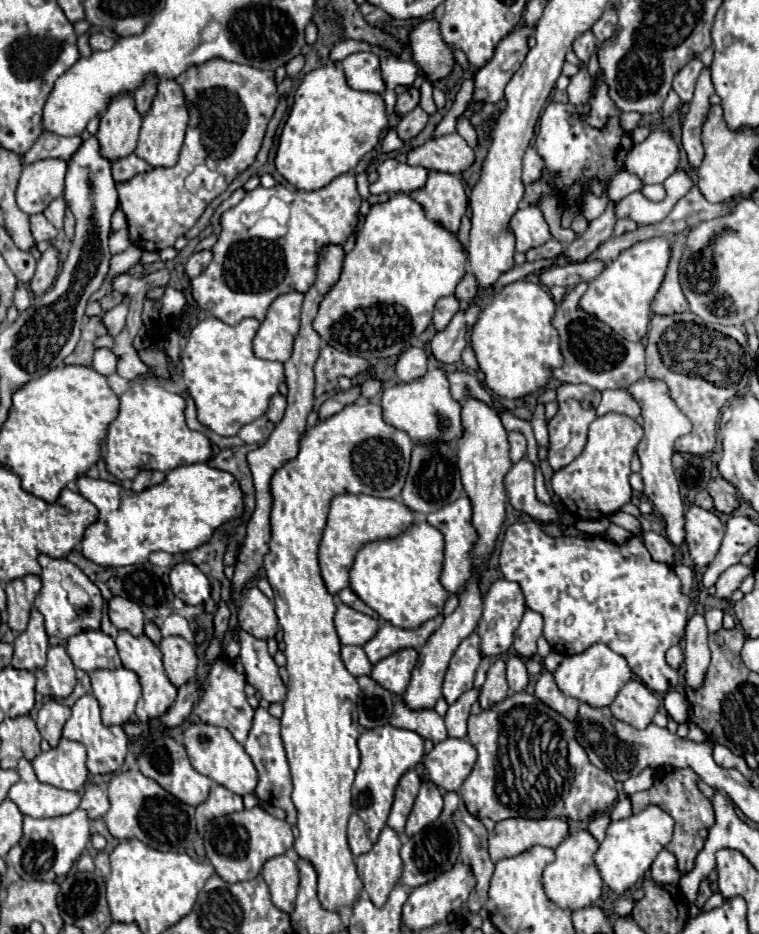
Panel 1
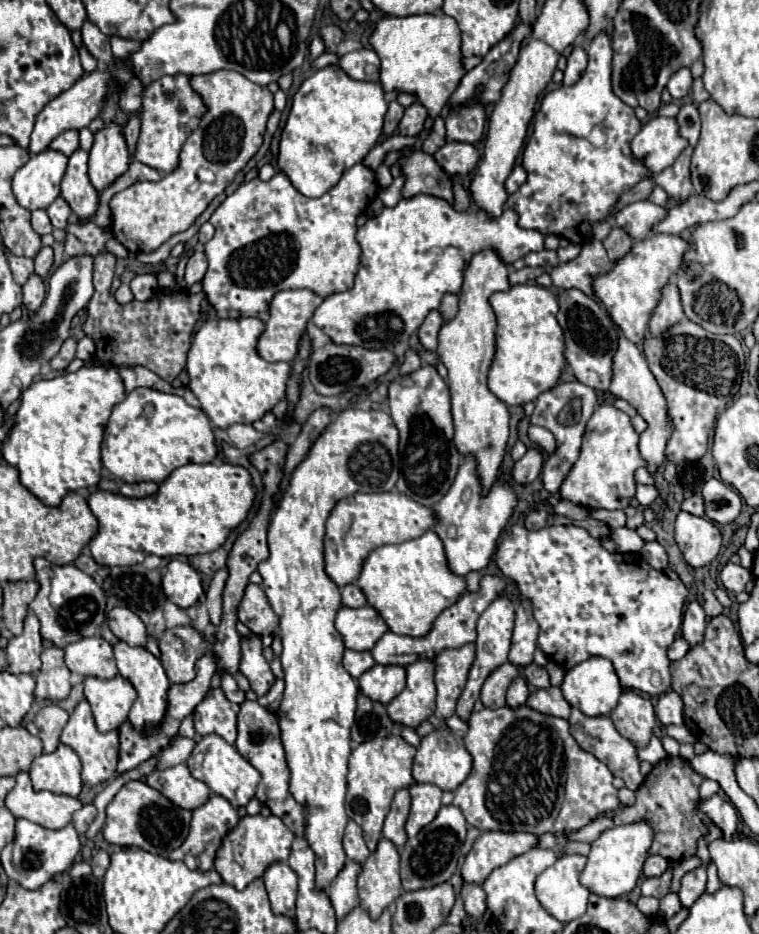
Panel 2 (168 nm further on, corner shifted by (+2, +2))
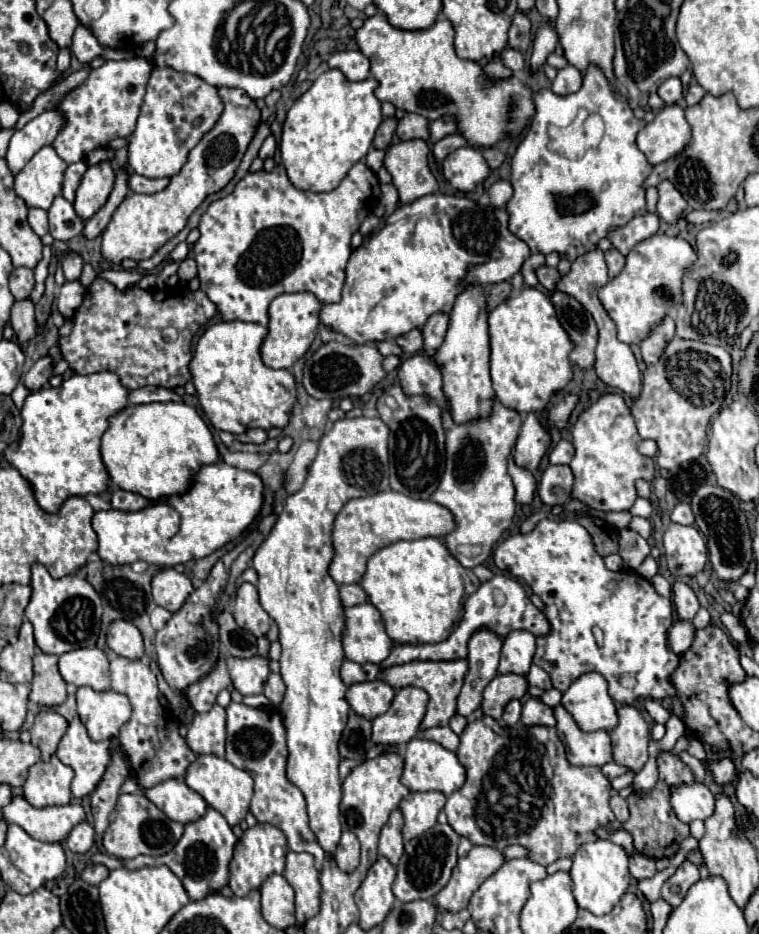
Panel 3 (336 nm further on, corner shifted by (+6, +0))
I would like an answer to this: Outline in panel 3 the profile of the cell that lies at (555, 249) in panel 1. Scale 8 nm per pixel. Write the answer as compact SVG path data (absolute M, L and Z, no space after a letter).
M542 264L542 266L536 268L536 276L538 276L540 284L542 284L544 288L548 288L548 290L554 290L554 288L556 288L556 282L560 280L560 272L558 272L556 268L546 266L546 264Z

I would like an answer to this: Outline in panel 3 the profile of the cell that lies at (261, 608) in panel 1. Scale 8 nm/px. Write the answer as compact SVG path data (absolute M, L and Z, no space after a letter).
M244 582L236 590L236 600L232 606L232 616L240 628L246 628L256 638L266 636L270 628L270 616L264 612L258 600L256 586Z

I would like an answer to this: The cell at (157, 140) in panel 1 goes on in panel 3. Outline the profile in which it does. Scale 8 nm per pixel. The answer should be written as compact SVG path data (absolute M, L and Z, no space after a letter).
M154 68L140 106L136 130L128 144L128 164L146 178L170 178L186 162L186 154L216 124L224 106L214 86L194 74L180 74L172 68Z

